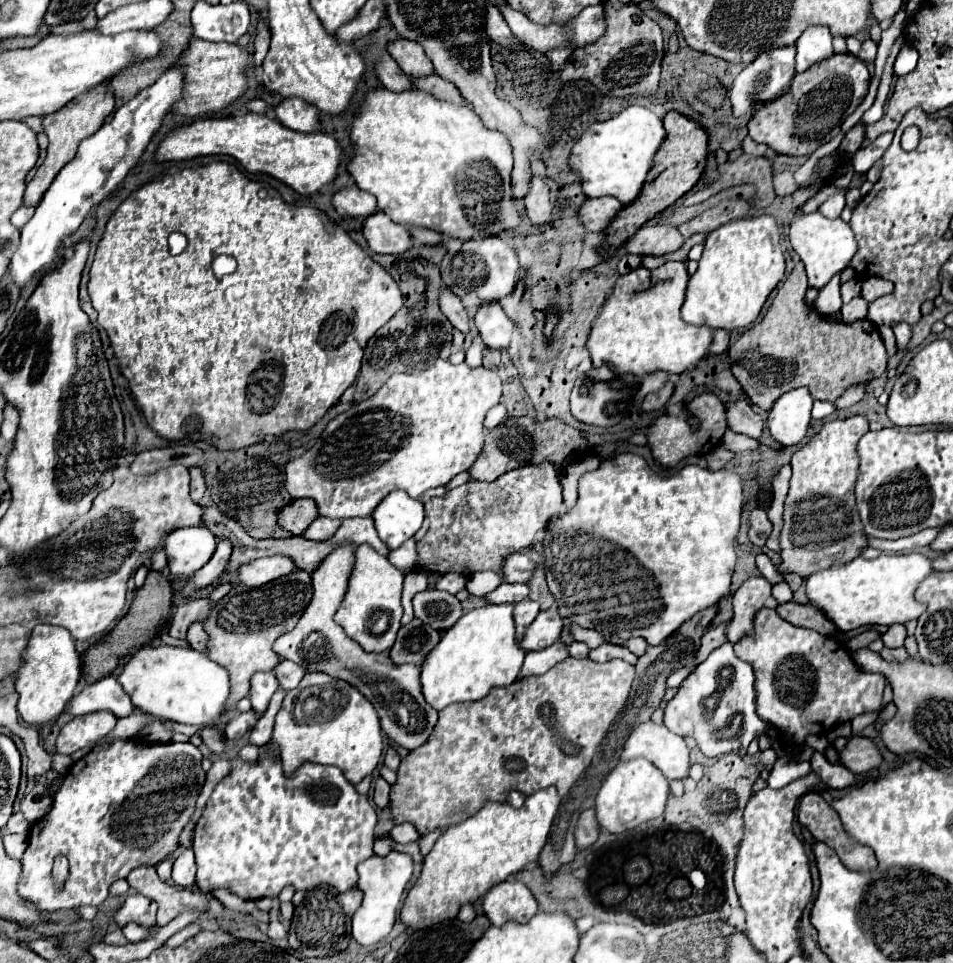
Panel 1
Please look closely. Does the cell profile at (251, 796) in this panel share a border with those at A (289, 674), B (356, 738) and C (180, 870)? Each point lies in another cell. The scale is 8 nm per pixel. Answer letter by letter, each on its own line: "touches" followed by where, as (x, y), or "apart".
A: apart
B: touches (314, 762)
C: touches (195, 866)

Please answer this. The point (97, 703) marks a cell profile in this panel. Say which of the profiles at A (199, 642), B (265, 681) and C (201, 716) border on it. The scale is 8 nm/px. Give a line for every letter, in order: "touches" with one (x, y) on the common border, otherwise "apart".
A: apart
B: apart
C: touches (126, 693)

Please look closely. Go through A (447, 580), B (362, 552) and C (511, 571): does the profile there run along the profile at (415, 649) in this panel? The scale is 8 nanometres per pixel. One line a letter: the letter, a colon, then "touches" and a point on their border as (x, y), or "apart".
A: apart
B: touches (395, 638)
C: apart

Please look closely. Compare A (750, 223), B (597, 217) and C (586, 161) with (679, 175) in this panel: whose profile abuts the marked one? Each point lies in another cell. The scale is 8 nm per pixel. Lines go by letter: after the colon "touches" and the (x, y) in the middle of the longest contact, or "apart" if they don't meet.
A: apart
B: touches (614, 218)
C: touches (653, 163)

